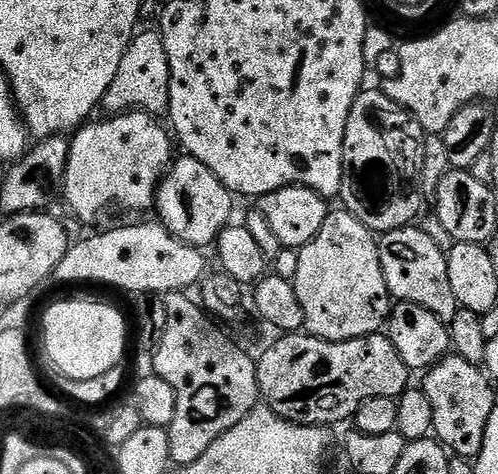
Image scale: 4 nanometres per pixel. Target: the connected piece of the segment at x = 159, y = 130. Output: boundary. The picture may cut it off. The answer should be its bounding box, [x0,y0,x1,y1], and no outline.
[61,111,175,225]

